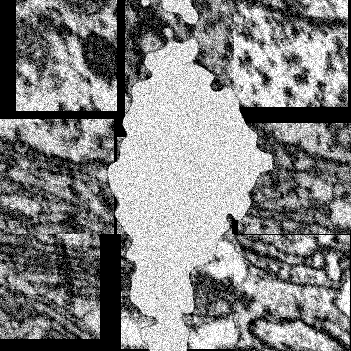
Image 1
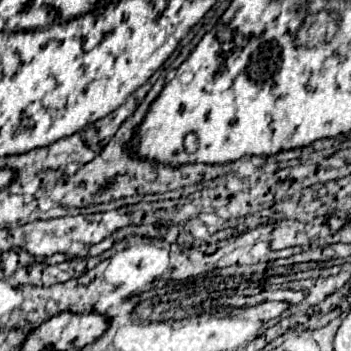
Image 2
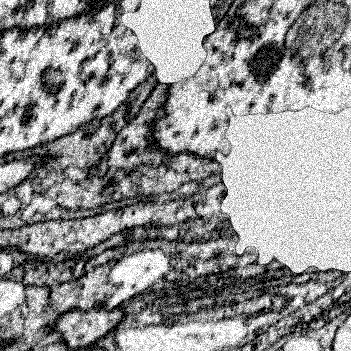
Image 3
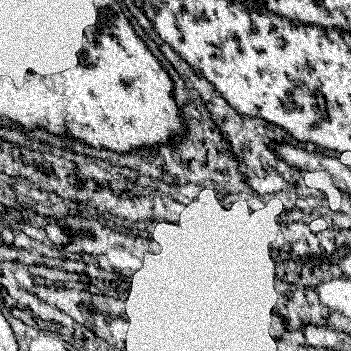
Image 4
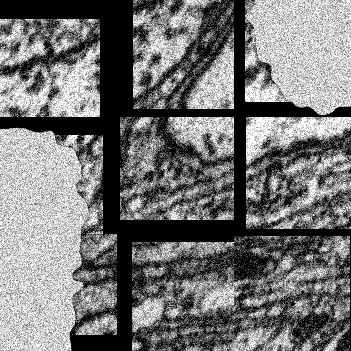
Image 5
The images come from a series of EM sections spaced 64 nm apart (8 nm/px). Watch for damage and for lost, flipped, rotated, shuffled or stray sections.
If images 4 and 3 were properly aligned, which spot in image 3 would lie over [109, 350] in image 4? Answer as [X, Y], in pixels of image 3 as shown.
[241, 350]

